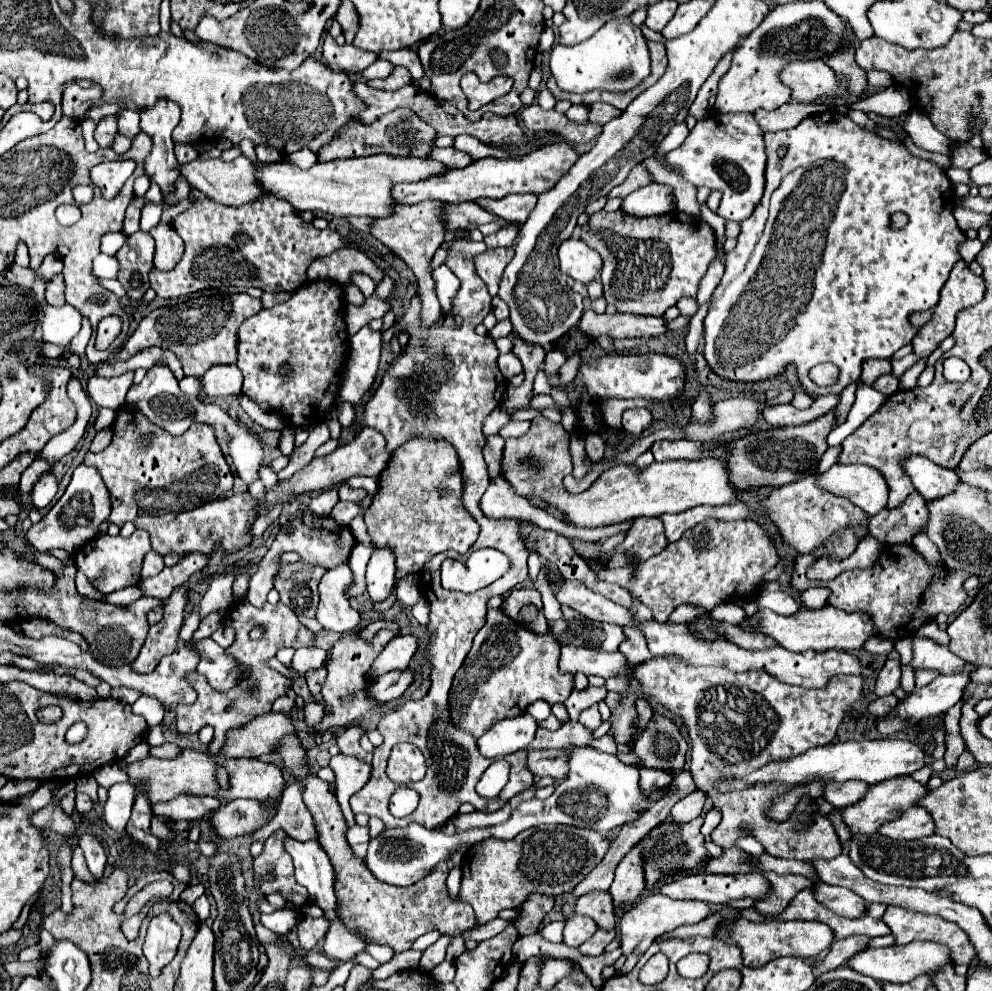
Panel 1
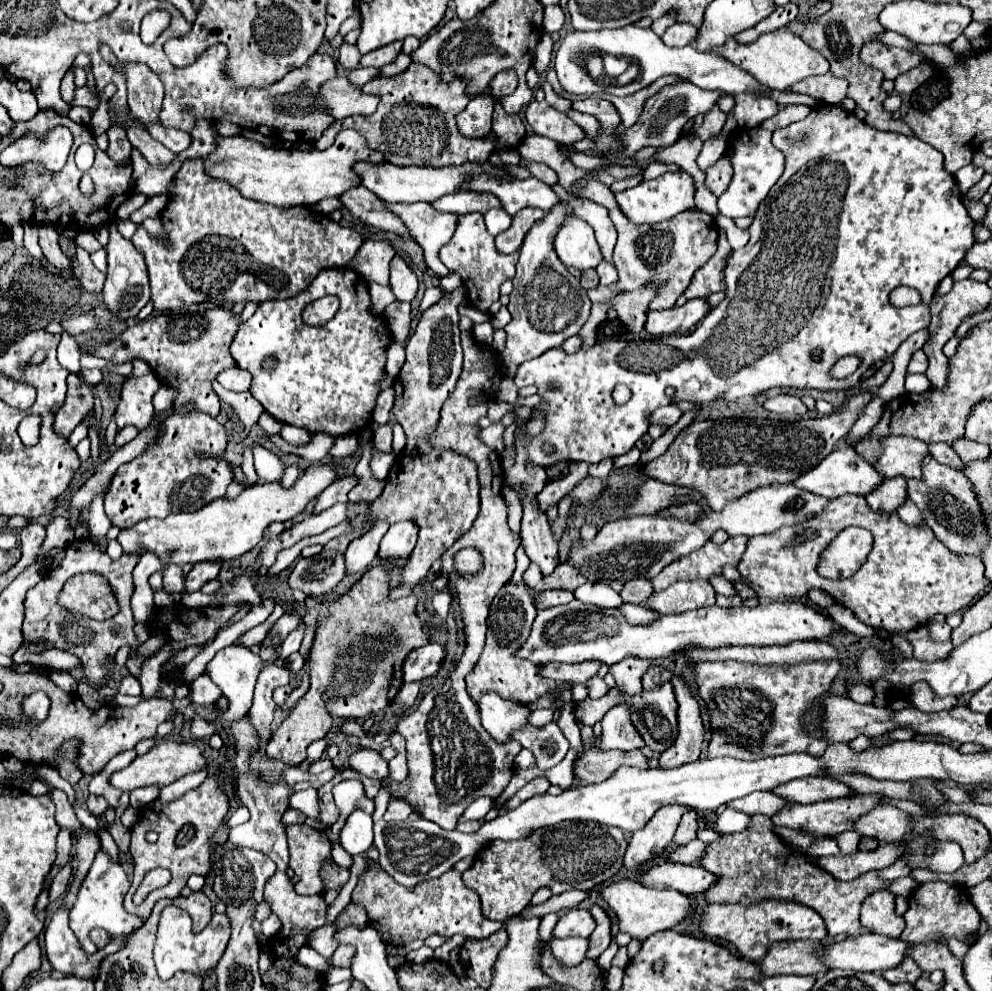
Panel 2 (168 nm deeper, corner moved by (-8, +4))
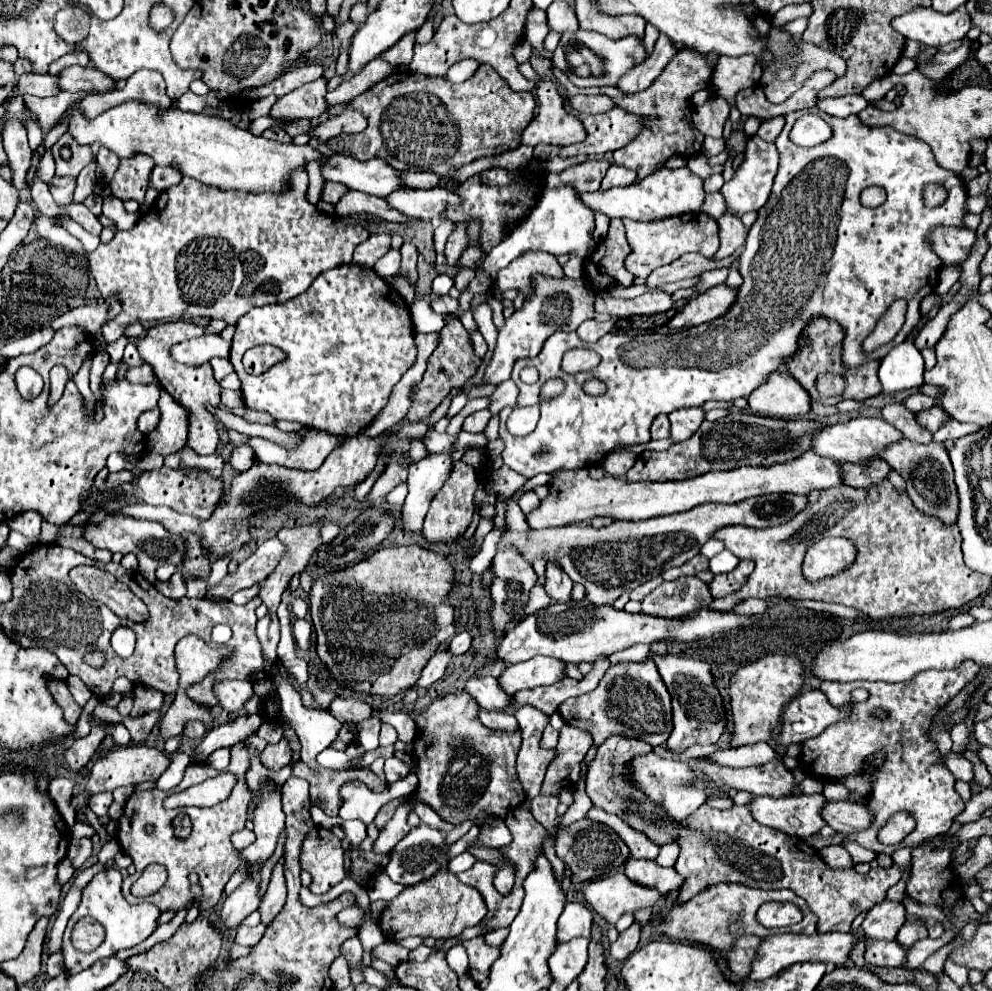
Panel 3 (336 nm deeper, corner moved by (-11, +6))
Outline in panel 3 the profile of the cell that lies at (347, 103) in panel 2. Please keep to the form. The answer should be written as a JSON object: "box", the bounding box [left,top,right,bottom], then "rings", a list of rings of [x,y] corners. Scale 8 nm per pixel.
{"box":[270,78,328,120],"rings":[[[318,78],[286,94],[284,98],[278,98],[270,114],[274,118],[284,118],[284,120],[294,120],[294,118],[314,120],[328,108],[328,102],[324,98],[326,92],[328,92],[326,78]]]}

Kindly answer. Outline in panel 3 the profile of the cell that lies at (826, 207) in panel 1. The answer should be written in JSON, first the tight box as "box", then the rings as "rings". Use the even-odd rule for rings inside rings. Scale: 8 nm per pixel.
{"box":[500,108,966,478],"rings":[[[808,108],[792,112],[786,116],[786,126],[776,138],[776,148],[780,152],[780,168],[774,180],[772,194],[768,202],[758,210],[758,220],[752,224],[746,250],[738,258],[738,270],[744,278],[738,288],[734,304],[720,318],[700,324],[696,328],[686,328],[674,334],[646,334],[646,336],[626,336],[626,334],[606,334],[594,344],[586,344],[578,338],[576,332],[556,332],[544,344],[544,350],[535,358],[520,360],[514,364],[512,380],[520,388],[516,406],[540,406],[540,420],[532,434],[528,436],[512,436],[506,430],[506,420],[512,408],[500,410],[500,438],[504,440],[504,464],[512,470],[532,478],[540,472],[554,470],[576,470],[602,462],[618,446],[634,446],[650,442],[650,424],[660,412],[672,412],[686,406],[702,406],[708,400],[736,400],[740,396],[752,394],[756,386],[762,386],[768,380],[768,374],[780,372],[784,368],[784,358],[790,358],[796,352],[796,342],[804,332],[804,326],[812,318],[828,318],[842,326],[842,364],[844,368],[858,368],[872,360],[884,358],[896,342],[904,342],[904,338],[912,332],[916,322],[920,320],[920,300],[922,294],[934,292],[934,278],[938,282],[938,274],[942,268],[942,258],[936,256],[928,242],[930,230],[936,226],[944,228],[964,228],[966,212],[966,182],[950,170],[942,170],[936,164],[936,158],[926,142],[912,138],[908,134],[900,134],[894,128],[868,128],[858,116],[836,118],[818,108]],[[804,112],[822,116],[832,126],[830,140],[822,142],[814,148],[800,148],[788,142],[788,132],[796,118]],[[850,176],[850,180],[848,180]],[[962,180],[962,182],[960,182]],[[928,184],[938,184],[948,192],[948,198],[938,208],[926,208],[922,192]],[[868,186],[880,186],[886,190],[888,198],[880,208],[864,208],[860,204],[860,192]],[[898,298],[908,302],[908,314],[898,336],[886,346],[878,348],[872,354],[862,352],[862,340],[876,328],[878,320],[890,308],[890,304]],[[572,348],[590,348],[596,350],[602,362],[590,370],[580,374],[566,374],[560,366],[562,354]],[[532,366],[540,372],[536,384],[524,384],[520,380],[522,368]],[[548,378],[564,378],[566,392],[550,402],[540,402],[538,392],[540,386]],[[590,378],[598,378],[606,384],[606,392],[600,396],[590,396],[584,392],[584,384]],[[544,450],[546,454],[536,458],[536,452]],[[556,452],[556,454],[554,454]]]}

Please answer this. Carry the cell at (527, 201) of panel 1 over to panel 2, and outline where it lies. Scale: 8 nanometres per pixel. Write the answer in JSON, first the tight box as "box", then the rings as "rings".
{"box":[429,192,501,214],"rings":[[[453,192],[429,202],[437,212],[467,214],[467,212],[487,212],[491,208],[501,208],[501,202],[487,192]]]}

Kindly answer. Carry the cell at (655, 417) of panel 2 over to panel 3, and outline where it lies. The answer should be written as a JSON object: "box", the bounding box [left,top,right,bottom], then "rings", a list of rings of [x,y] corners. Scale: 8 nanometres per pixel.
{"box":[668,408,704,442],"rings":[[[680,408],[676,412],[670,412],[668,418],[672,424],[670,438],[674,442],[682,442],[682,440],[690,438],[696,432],[696,428],[702,424],[704,410],[702,408]]]}

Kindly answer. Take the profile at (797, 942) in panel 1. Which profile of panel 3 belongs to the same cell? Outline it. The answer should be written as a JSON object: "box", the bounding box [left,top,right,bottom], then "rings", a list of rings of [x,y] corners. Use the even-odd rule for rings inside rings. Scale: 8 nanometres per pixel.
{"box":[660,884,816,950],"rings":[[[718,884],[718,886],[706,888],[704,892],[700,892],[692,900],[674,908],[666,916],[666,920],[662,922],[660,930],[664,934],[672,936],[674,940],[700,942],[700,944],[708,944],[708,946],[718,948],[718,950],[732,950],[734,942],[746,934],[756,934],[760,938],[766,938],[766,936],[772,936],[778,932],[780,934],[782,932],[794,932],[794,934],[812,936],[812,934],[816,934],[816,914],[812,914],[812,910],[804,902],[804,898],[800,898],[792,890],[758,890],[758,888],[748,888],[742,884]],[[764,902],[792,902],[802,910],[804,918],[802,918],[802,922],[798,922],[794,926],[768,930],[768,928],[760,926],[756,920],[756,912]]]}

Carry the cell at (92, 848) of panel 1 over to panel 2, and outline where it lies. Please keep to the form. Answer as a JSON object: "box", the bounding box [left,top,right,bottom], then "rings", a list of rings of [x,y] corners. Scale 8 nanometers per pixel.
{"box":[69,852,145,954],"rings":[[[99,852],[89,874],[82,883],[77,900],[69,914],[69,926],[77,936],[85,954],[97,952],[97,948],[89,938],[89,932],[94,928],[103,928],[111,938],[115,938],[115,936],[129,936],[131,932],[135,932],[137,928],[141,928],[145,924],[143,918],[129,914],[123,908],[123,896],[127,894],[127,890],[129,890],[129,880],[127,880],[127,874],[123,872],[121,864],[111,862],[107,854]]]}

